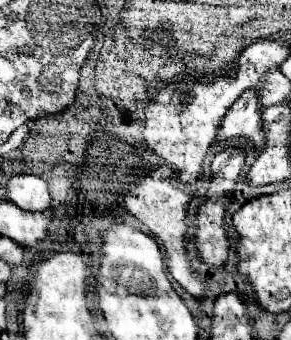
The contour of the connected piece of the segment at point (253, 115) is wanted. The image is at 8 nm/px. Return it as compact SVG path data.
M255 90L243 92L235 104L227 110L227 116L219 124L219 132L213 142L229 142L233 138L247 140L257 152L263 150L265 134L261 130L261 106Z

